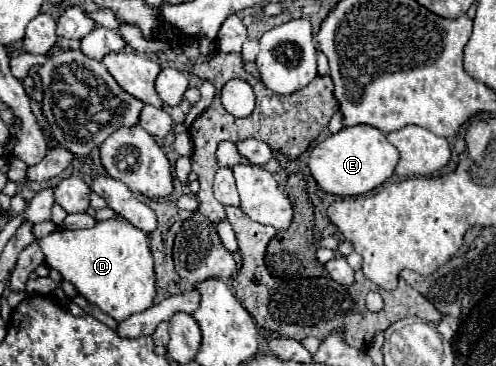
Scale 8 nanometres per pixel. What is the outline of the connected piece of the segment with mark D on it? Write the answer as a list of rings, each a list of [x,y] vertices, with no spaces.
[[[123,217],[97,221],[91,229],[55,229],[37,241],[45,255],[45,265],[57,269],[65,281],[71,281],[79,295],[97,305],[117,323],[133,313],[153,305],[155,271],[149,237]]]

